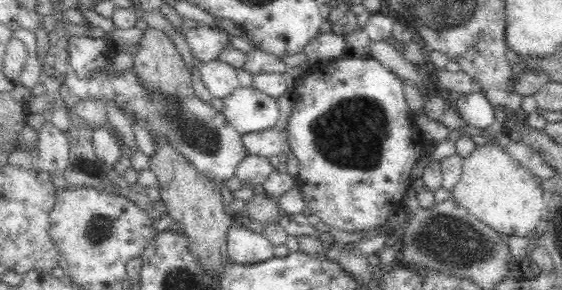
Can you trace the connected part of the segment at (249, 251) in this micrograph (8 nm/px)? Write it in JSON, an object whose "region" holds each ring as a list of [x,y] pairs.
{"region":[[[243,225],[229,229],[226,245],[231,263],[255,265],[274,257],[274,246],[265,235]]]}

